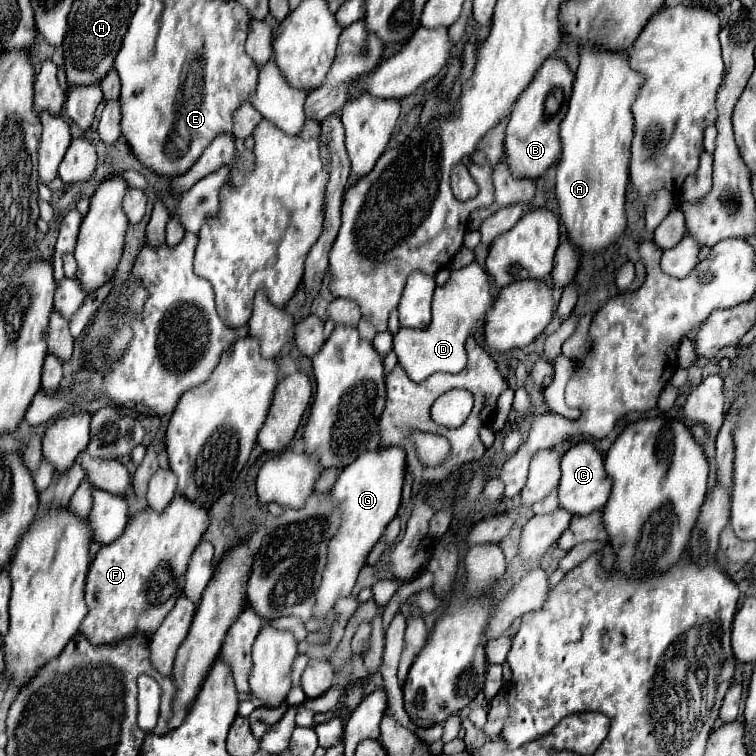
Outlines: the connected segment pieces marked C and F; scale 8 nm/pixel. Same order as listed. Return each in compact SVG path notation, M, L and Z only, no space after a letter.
M580 442L572 446L560 462L562 478L558 484L558 496L560 496L560 508L568 510L576 516L586 516L590 512L602 510L610 498L612 492L612 480L604 472L604 458L590 442Z
M176 494L164 512L146 508L146 510L134 514L126 524L124 534L116 542L102 546L102 550L96 554L96 558L90 566L88 578L86 578L88 616L84 618L84 622L80 626L80 632L90 640L90 644L94 644L94 646L114 644L126 636L134 636L134 634L152 636L154 630L158 630L158 626L162 624L166 614L174 608L176 598L182 596L184 572L186 572L190 554L200 544L208 524L210 524L210 516L204 506L190 502L190 500L182 498L180 494Z

